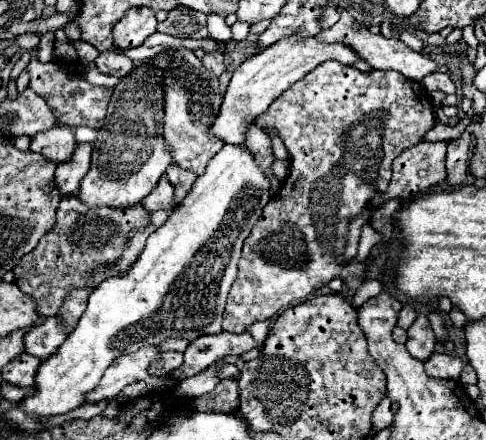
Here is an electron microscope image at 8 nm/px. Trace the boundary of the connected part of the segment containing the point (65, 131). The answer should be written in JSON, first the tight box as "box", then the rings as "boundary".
{"box":[30,127,76,163],"boundary":[[[52,127],[48,131],[40,131],[30,139],[30,151],[42,153],[46,159],[52,159],[56,163],[68,161],[72,157],[72,151],[76,149],[74,131],[70,127]]]}

